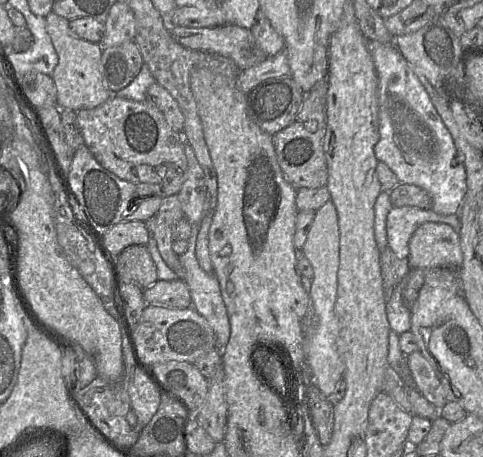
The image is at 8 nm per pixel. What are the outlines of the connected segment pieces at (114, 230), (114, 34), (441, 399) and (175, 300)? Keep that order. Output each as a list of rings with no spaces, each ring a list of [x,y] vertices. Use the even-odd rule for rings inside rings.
[[[142,221],[118,223],[102,236],[105,247],[115,257],[131,245],[146,245],[150,239],[146,223]]]
[[[116,1],[104,22],[105,32],[99,42],[102,50],[133,41],[136,22],[132,10],[123,2]]]
[[[419,350],[406,355],[406,360],[416,389],[429,403],[442,409],[447,403],[445,389],[430,362]]]
[[[180,278],[171,281],[157,280],[152,286],[143,289],[143,297],[146,304],[157,304],[170,309],[192,307],[189,289]]]

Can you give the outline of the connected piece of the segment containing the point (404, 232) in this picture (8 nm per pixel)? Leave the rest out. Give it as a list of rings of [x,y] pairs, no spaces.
[[[412,206],[392,207],[386,220],[387,242],[398,258],[408,259],[410,239],[415,230],[426,222],[449,224],[458,233],[461,227],[458,214],[440,215],[433,210]]]

